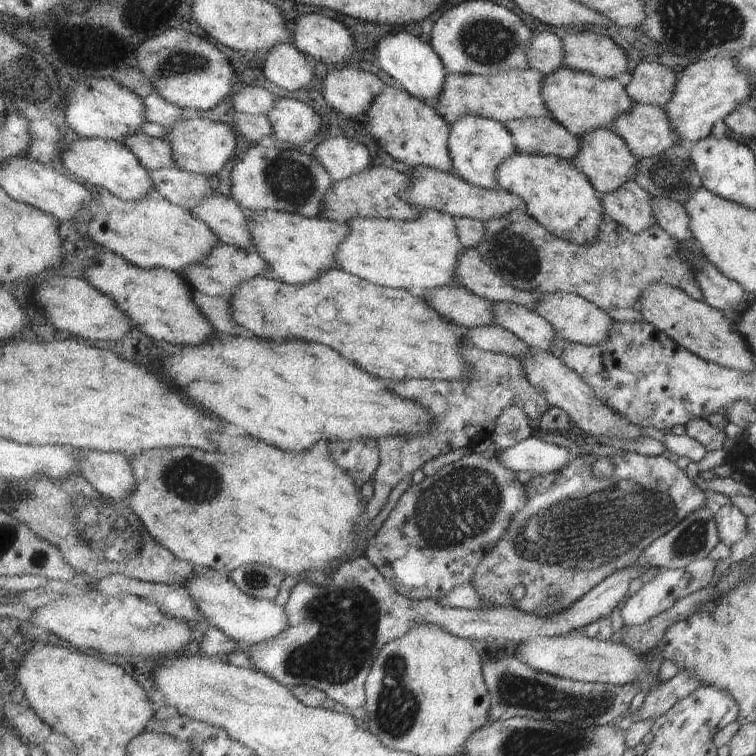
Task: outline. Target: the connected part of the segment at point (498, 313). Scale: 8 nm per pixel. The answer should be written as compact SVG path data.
M507 301L493 305L494 324L513 332L529 347L550 351L552 342L557 339L549 321L539 316L533 308Z

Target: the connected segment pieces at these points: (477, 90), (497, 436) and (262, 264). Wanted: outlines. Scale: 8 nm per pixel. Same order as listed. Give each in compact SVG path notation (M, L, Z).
M531 66L492 77L448 72L445 92L440 94L434 106L450 125L465 115L485 117L502 123L515 119L552 118L543 96L545 77L541 71Z
M511 405L500 414L491 439L500 449L508 449L527 440L535 431L525 409L521 405Z
M221 243L203 261L191 265L186 272L183 271L181 276L193 289L204 292L209 296L224 296L230 300L231 297L234 298L234 290L237 285L259 275L267 276L269 272L267 261L262 259L259 253Z

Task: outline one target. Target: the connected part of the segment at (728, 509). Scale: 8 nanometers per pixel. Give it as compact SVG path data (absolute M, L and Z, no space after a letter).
M733 505L713 507L713 520L720 542L730 546L745 536L746 518Z

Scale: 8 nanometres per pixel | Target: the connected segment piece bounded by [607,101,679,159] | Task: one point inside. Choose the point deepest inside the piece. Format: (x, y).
(644, 129)

